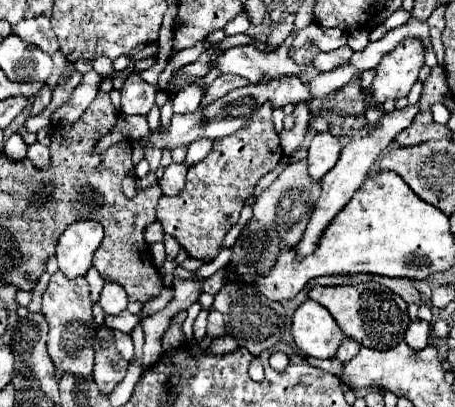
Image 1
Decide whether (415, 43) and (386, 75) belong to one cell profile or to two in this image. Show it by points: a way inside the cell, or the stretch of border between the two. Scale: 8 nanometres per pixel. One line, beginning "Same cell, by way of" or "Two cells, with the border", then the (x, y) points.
Same cell, by way of (398, 68)

